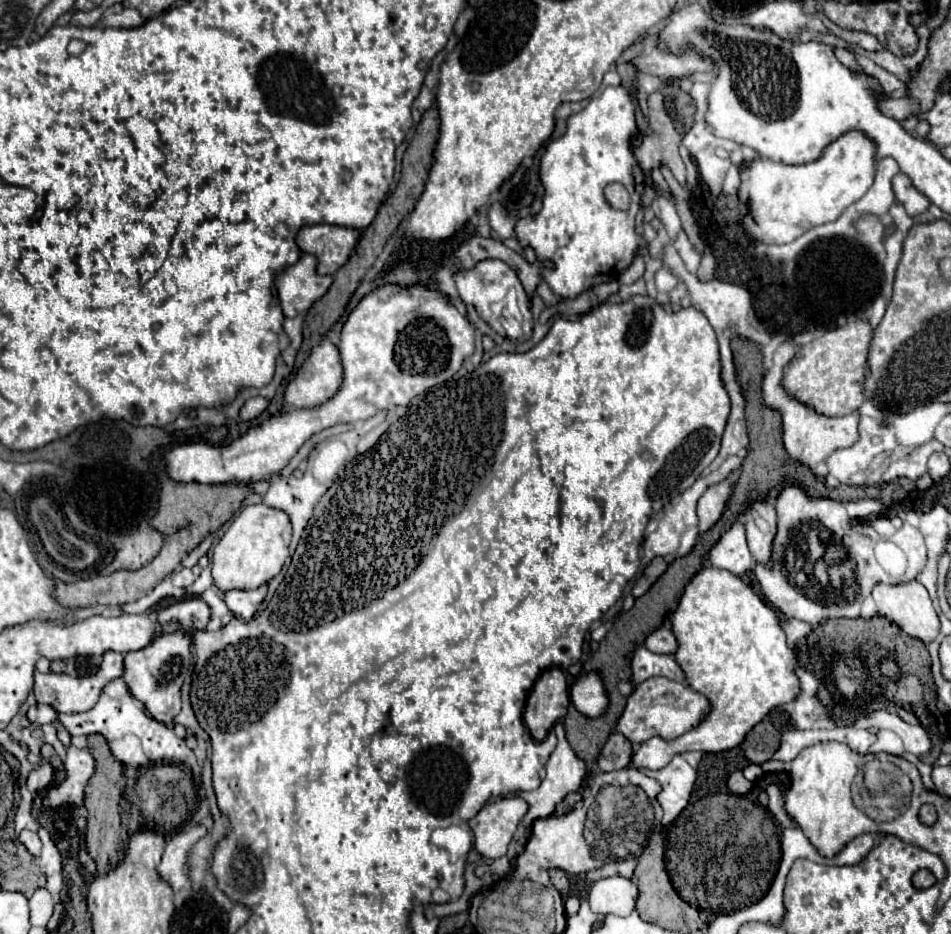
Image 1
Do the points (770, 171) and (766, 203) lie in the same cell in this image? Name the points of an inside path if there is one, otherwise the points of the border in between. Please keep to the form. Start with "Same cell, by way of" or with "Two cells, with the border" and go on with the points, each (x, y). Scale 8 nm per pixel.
Same cell, by way of (767, 187)

